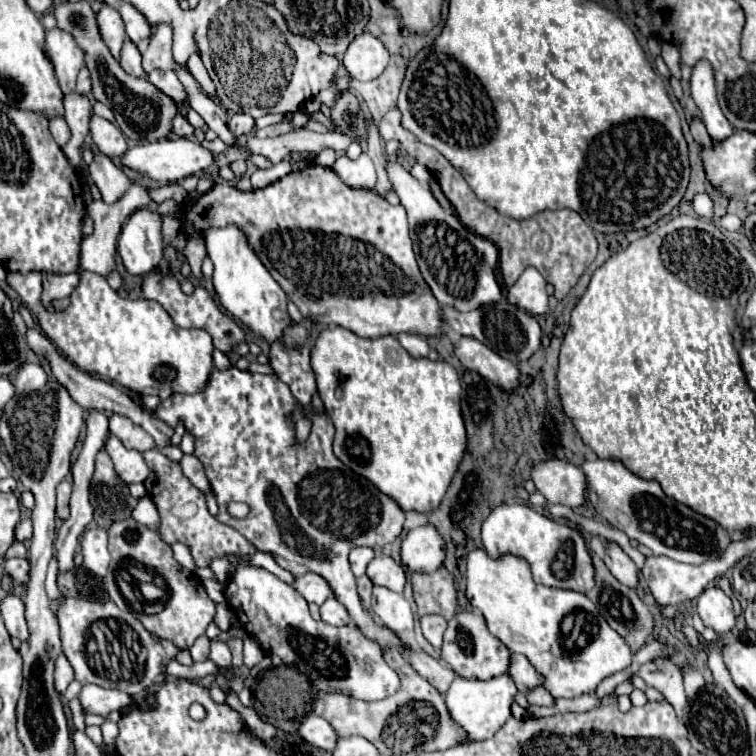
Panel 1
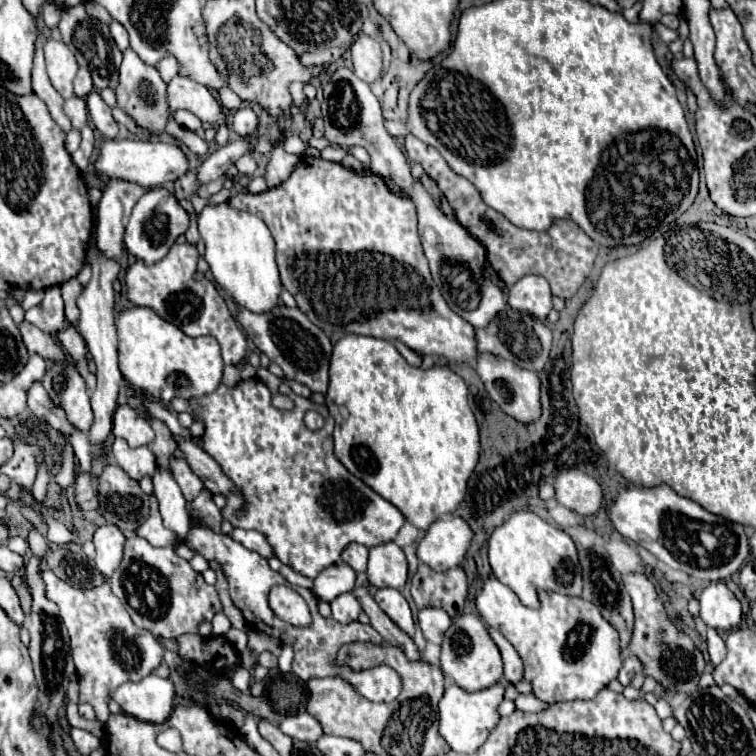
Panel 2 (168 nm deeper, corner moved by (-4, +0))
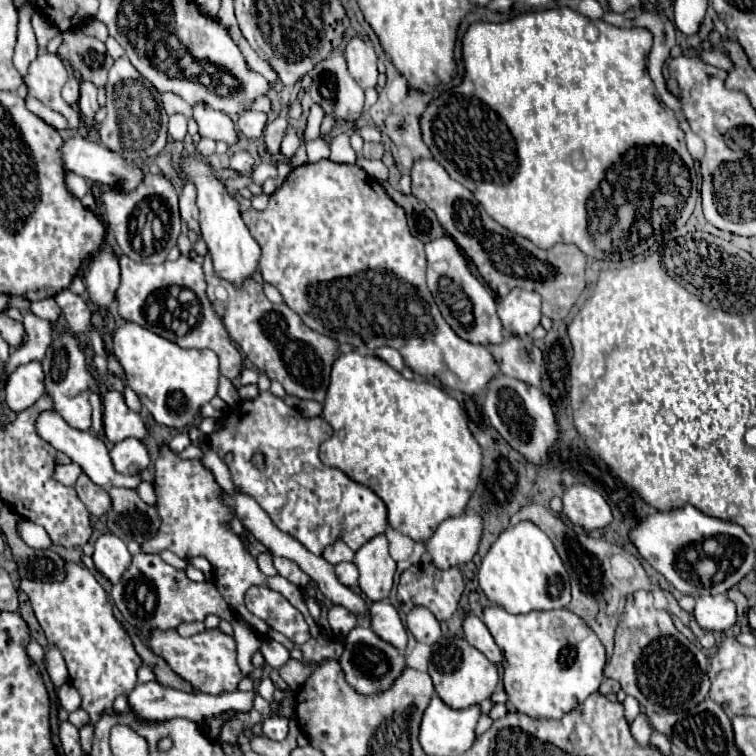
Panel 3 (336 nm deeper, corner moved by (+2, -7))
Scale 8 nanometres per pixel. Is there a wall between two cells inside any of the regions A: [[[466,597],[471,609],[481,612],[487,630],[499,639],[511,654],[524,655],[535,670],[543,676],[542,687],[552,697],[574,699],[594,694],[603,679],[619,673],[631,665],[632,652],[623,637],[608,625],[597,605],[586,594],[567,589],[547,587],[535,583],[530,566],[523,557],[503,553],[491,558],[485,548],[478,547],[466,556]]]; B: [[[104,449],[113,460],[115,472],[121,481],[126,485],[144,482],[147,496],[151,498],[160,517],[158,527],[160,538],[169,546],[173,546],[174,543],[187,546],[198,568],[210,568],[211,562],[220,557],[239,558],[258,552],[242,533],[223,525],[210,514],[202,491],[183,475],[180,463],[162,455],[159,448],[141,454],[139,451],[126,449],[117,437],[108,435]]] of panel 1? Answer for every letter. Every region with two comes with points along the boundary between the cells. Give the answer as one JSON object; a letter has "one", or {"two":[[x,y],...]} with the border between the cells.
{"A":"one","B":{"two":[[142,454],[142,459],[148,469],[145,481]]}}

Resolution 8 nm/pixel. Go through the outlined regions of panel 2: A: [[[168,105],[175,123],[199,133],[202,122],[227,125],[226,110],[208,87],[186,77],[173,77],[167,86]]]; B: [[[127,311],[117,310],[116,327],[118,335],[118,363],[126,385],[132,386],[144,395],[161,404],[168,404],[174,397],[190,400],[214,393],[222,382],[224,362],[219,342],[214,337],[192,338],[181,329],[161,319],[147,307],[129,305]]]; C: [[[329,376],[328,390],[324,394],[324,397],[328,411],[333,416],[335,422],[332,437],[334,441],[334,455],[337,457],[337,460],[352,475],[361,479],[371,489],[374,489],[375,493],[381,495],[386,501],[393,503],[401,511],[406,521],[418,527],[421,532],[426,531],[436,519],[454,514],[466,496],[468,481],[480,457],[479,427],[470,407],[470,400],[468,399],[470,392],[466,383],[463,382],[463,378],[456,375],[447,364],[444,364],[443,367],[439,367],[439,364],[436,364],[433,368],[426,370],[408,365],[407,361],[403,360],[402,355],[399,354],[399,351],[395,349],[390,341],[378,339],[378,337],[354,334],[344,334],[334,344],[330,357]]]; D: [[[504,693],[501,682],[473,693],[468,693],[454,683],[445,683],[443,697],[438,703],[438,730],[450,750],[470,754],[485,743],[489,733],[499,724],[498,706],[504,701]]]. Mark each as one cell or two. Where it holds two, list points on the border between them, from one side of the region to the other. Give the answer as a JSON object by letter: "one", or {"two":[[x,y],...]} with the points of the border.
{"A":{"two":[[171,111],[177,108],[185,108],[202,121]]},"B":"one","C":"one","D":"one"}

